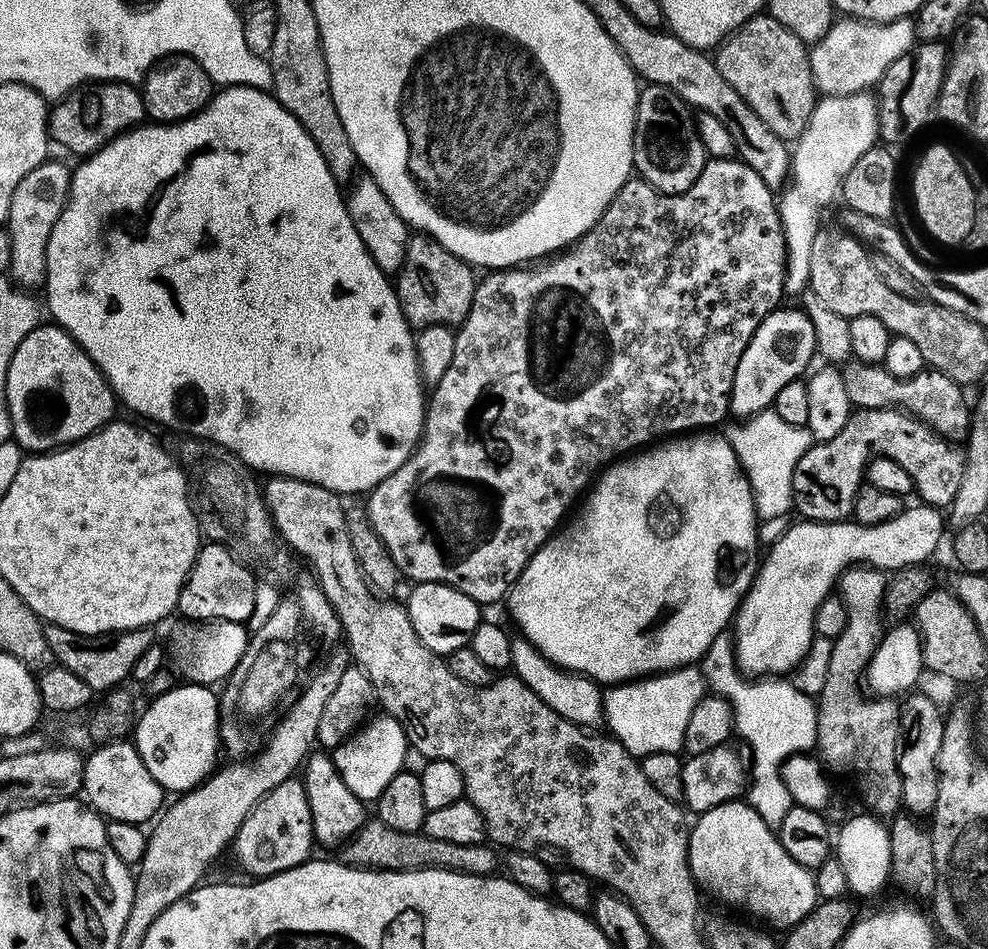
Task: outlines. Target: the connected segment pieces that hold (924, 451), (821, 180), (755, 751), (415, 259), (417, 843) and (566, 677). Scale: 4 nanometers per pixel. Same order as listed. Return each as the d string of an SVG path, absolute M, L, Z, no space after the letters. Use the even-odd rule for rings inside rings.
M902 408L855 409L846 426L842 426L842 430L834 434L834 438L813 443L812 447L802 454L802 458L798 458L792 471L792 502L795 511L800 511L799 515L806 520L847 521L852 516L856 496L865 483L864 467L868 464L868 455L871 452L881 452L886 459L901 464L912 475L917 490L928 499L925 501L930 502L931 507L947 509L947 504L954 503L960 492L960 483L964 480L964 460L966 461L965 453L961 449L960 453L954 445L947 442L948 440L937 434L929 424L921 424L915 416Z
M871 91L852 92L848 96L825 95L817 99L806 130L791 149L790 179L778 196L780 225L784 231L784 245L788 248L784 287L789 293L808 288L810 246L814 246L814 238L822 227L820 211L835 196L837 199L846 174L850 174L850 166L854 166L866 150L877 147L879 140L880 105Z
M722 631L718 634L716 638L714 638L713 642L711 642L710 646L707 648L706 654L703 656L702 660L699 661L698 664L700 673L704 676L705 687L709 693L712 693L715 696L722 697L725 701L727 701L728 705L732 710L732 722L734 725L735 735L738 737L741 736L742 739L745 740L746 743L752 747L752 756L755 760L755 764L752 764L752 771L750 774L750 783L747 785L746 789L746 801L749 806L751 806L754 810L761 815L761 818L765 820L765 822L771 826L779 826L784 818L786 818L786 814L794 807L794 803L792 800L792 796L790 794L790 790L787 789L787 782L784 780L784 777L781 777L779 780L776 780L776 771L782 768L784 762L780 759L780 756L784 756L784 752L788 752L788 748L796 748L798 749L800 754L807 753L809 750L816 748L816 718L819 712L817 703L815 699L812 699L798 687L794 686L790 681L788 681L787 677L784 676L768 676L768 677L759 677L754 679L748 679L742 672L740 672L739 668L736 667L736 653L735 653L735 639L733 635L729 631Z
M423 234L409 235L406 258L400 271L394 276L396 297L402 306L402 314L416 330L439 324L463 324L474 302L478 283L478 276L475 274L477 275L473 265L450 254L450 250L446 250L446 246L442 246L434 238Z
M372 818L344 841L338 856L349 868L366 868L378 872L417 872L437 868L471 876L490 876L497 871L495 851L497 849L487 843L458 846L458 842L442 842L438 838L424 835L423 831L404 833Z
M513 639L510 668L519 680L534 690L534 694L538 694L538 698L542 698L542 702L546 702L546 706L550 706L550 710L554 710L554 714L562 714L562 718L579 724L585 730L595 729L595 724L604 720L604 692L601 685L581 673L557 668L528 640Z

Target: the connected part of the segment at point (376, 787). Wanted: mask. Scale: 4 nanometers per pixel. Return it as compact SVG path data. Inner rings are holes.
M387 714L378 716L358 728L331 753L331 758L346 786L353 790L356 797L365 802L375 801L392 778L403 771L406 750L409 751L410 748L401 724Z

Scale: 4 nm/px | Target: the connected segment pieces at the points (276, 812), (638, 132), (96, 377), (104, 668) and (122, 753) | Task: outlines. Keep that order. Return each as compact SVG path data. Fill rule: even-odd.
M291 778L274 787L253 806L248 817L242 822L241 828L238 829L236 836L231 840L230 852L236 855L241 870L249 872L249 877L263 878L304 864L313 855L312 848L314 849L312 811L310 810L308 795L304 789L304 781L300 778Z
M658 84L641 87L636 98L632 163L639 179L671 196L690 190L706 163L702 138L696 132L689 105Z
M55 322L37 324L34 330L30 330L30 334L26 334L26 338L22 338L22 342L18 342L18 350L14 350L14 358L10 358L10 370L6 370L6 404L10 414L10 422L12 423L11 439L15 440L28 454L55 452L59 449L67 448L69 444L77 444L80 440L85 440L91 432L99 432L104 425L113 423L115 416L112 415L115 414L116 408L118 409L116 394L109 386L108 379L100 372L98 365L86 355L82 350L82 346L78 346L78 342L74 342L74 338L69 332Z
M45 623L46 643L50 645L52 659L57 665L82 678L93 693L103 694L125 683L132 675L138 658L154 643L153 629L131 628L125 632L110 632L102 636L87 636L74 630L66 630L57 624Z
M112 741L111 744L101 745L95 750L96 752L87 755L84 764L82 790L88 796L86 798L89 805L107 821L130 822L138 825L146 824L146 821L149 823L163 807L162 795L164 795L164 789L150 774L150 770L146 769L145 763L142 762L135 745L129 741Z

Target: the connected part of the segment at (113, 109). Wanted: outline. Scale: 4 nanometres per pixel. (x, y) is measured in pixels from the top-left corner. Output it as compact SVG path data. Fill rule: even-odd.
M96 82L64 97L51 109L48 131L55 143L57 140L62 147L77 152L77 157L87 158L121 132L137 127L145 116L144 98L139 87L115 82Z

